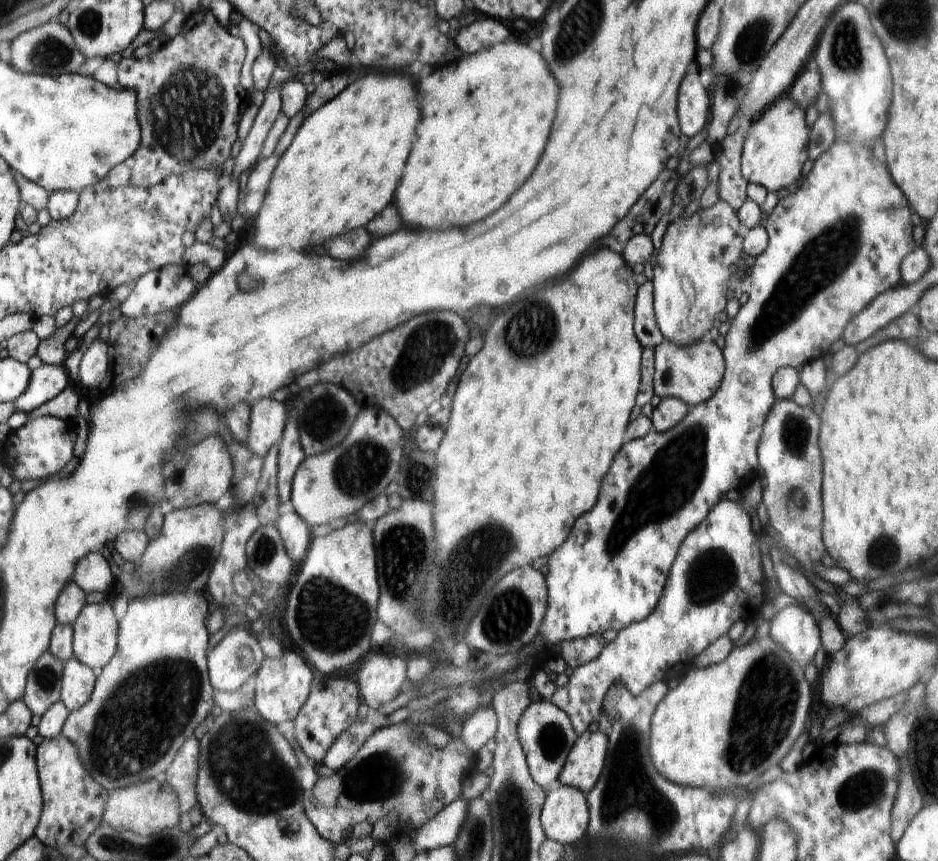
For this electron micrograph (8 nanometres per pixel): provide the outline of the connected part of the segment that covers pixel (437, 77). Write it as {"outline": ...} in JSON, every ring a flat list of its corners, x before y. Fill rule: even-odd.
{"outline":[[502,42,474,56,460,58,452,80,448,64,420,80,418,86,420,136,408,158,408,168,404,168,404,180,400,180,400,188,396,190,396,208,412,228,442,230,448,228,448,224,458,228,468,226,498,210,534,172,548,140,548,130,552,128,558,84,540,54,520,42]]}

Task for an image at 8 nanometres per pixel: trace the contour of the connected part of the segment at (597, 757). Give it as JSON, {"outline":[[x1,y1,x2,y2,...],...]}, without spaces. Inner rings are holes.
{"outline":[[584,731,577,735,574,746,558,775,558,785,568,785,588,794,598,782,607,753,607,735,602,731]]}

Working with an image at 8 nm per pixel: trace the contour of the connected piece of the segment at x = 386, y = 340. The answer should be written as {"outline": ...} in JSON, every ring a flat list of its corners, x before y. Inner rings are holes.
{"outline":[[426,312,424,316,416,316,416,320,404,324,404,328,396,328,396,332,380,336,380,340,368,344,368,348,340,354,336,360,328,360,324,368,306,372,296,382,300,388,312,388,318,382,339,385,352,393,362,408,384,409,395,417,404,432,408,432,414,430,412,426,416,416,434,400,442,398,460,366,460,360,464,358,468,336,468,326,454,312]]}

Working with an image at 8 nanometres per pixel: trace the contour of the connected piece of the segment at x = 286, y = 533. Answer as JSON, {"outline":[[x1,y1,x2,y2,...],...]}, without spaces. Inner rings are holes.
{"outline":[[290,503,281,507,276,528,279,530,286,554,296,564,302,564,313,536,308,530,308,525,298,516,297,510]]}

